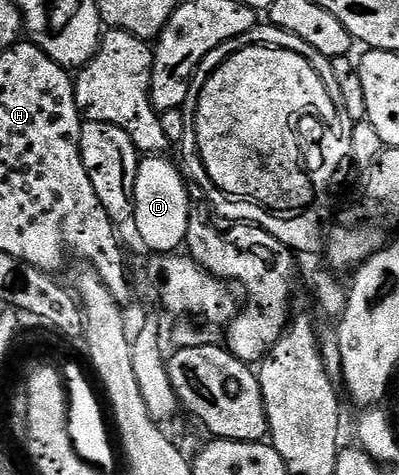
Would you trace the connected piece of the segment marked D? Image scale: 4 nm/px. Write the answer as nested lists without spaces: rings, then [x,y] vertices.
[[[149,157],[138,164],[135,181],[135,205],[132,226],[152,254],[172,254],[184,246],[193,205],[189,201],[188,182],[182,173],[161,157]]]

